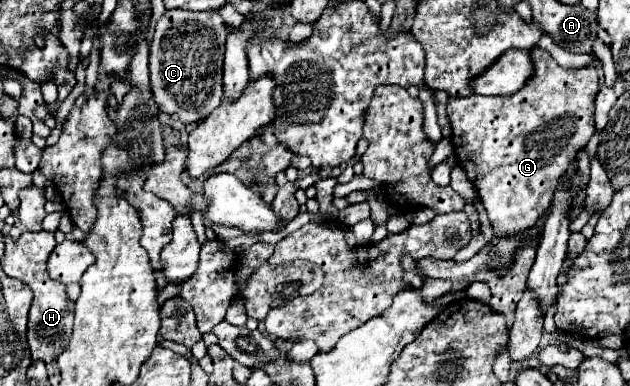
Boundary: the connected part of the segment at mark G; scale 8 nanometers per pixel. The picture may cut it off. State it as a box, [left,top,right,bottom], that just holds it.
[447,47,597,237]

